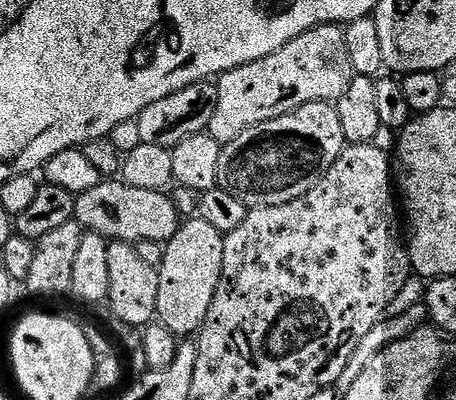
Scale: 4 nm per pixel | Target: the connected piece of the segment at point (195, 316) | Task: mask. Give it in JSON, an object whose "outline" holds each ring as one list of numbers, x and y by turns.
{"outline":[[202,217,183,221,167,241,159,269,156,316,178,338,197,333,213,304,221,281,222,259,225,257,225,235]]}

